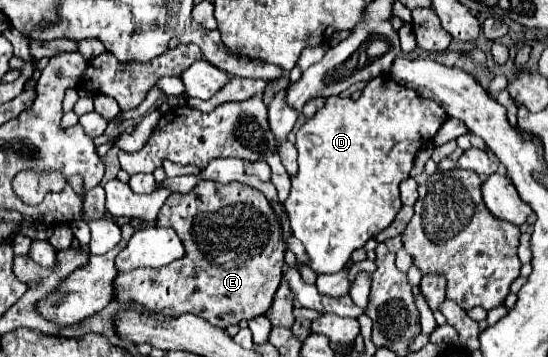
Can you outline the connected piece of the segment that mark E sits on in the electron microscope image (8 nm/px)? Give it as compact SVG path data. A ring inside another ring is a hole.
M209 179L199 181L189 193L171 193L167 197L157 215L157 225L175 229L175 233L185 245L183 259L159 269L133 269L133 273L129 271L117 275L113 283L117 303L137 303L149 313L157 313L163 317L179 317L183 313L193 313L217 327L237 325L243 319L249 321L267 313L275 297L275 289L279 289L281 285L281 273L285 267L285 243L279 219L275 217L273 207L261 191L249 185L241 185L237 181L227 185Z

